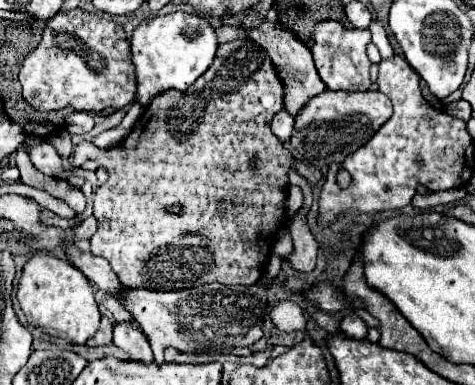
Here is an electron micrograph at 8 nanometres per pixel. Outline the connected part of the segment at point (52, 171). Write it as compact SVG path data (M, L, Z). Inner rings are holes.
M39 143L39 145L23 145L25 151L31 157L31 163L35 165L35 169L39 169L45 175L59 175L63 171L61 167L61 157L57 155L57 151L53 149L53 145L49 143Z

